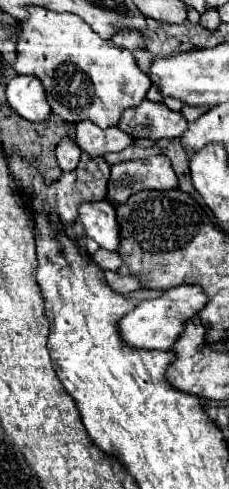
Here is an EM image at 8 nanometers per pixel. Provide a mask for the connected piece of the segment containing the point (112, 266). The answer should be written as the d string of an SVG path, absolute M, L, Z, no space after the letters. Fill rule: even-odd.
M99 249L91 255L91 259L101 267L101 269L109 269L109 271L117 271L121 267L121 257L113 251L105 251L105 249Z

